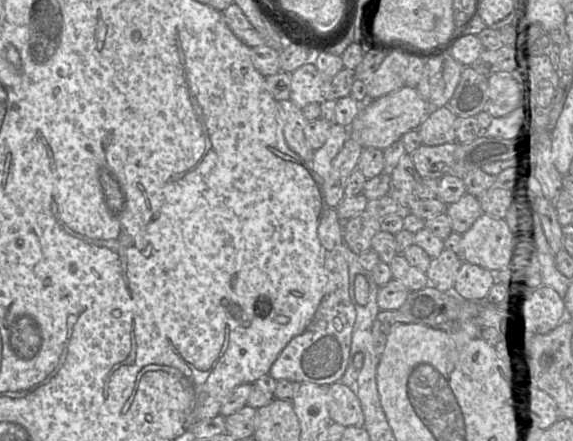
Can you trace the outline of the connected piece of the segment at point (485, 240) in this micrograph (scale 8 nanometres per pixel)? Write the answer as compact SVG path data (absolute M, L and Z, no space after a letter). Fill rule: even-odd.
M482 213L462 234L460 255L464 262L497 272L510 259L513 235L503 217Z

